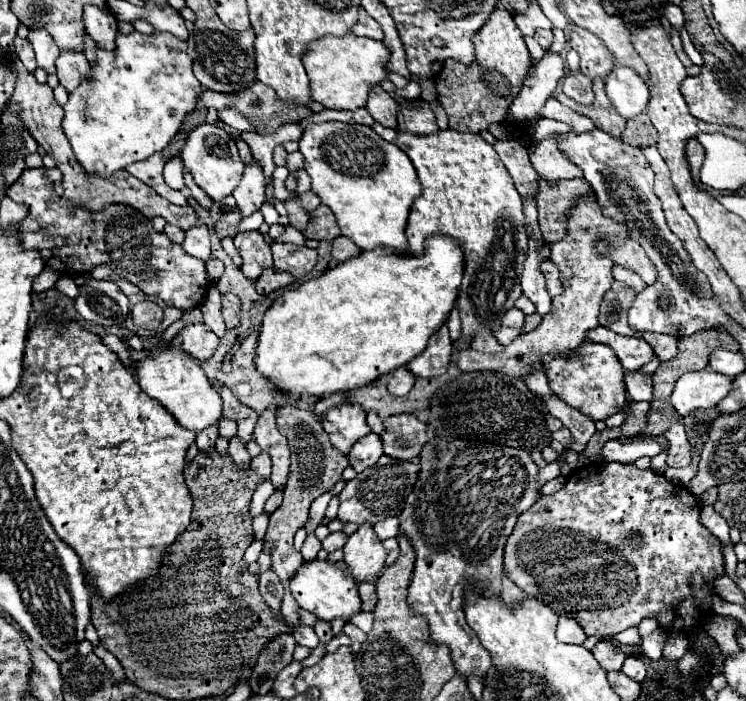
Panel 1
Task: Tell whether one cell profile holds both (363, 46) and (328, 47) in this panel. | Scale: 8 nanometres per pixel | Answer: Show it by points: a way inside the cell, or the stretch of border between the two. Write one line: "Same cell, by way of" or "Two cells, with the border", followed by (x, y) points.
Same cell, by way of (345, 45)

